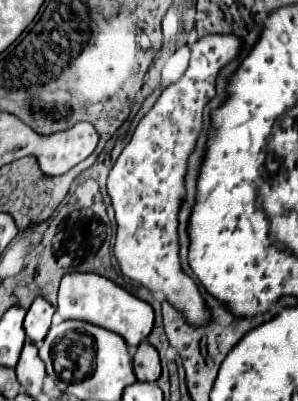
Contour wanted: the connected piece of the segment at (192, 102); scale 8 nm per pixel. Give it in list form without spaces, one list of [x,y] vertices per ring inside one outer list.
[[[206,34],[194,44],[188,44],[192,56],[184,76],[164,90],[154,108],[144,116],[128,146],[118,156],[108,174],[108,196],[116,212],[118,234],[114,242],[114,256],[124,276],[140,282],[154,294],[164,294],[166,302],[180,314],[190,326],[204,326],[212,322],[212,310],[206,306],[196,282],[184,274],[180,266],[180,242],[178,242],[178,212],[184,204],[188,158],[196,148],[204,106],[216,96],[218,72],[238,58],[242,50],[236,34]]]

